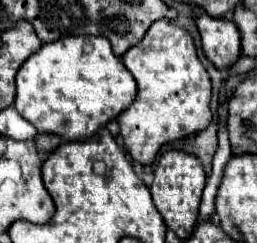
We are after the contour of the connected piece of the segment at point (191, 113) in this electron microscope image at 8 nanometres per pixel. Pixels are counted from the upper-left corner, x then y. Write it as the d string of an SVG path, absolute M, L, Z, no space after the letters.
M154 21L144 39L122 55L122 63L138 83L138 97L118 115L120 135L134 161L150 165L164 143L202 131L212 119L210 77L196 55L188 31L168 21Z

